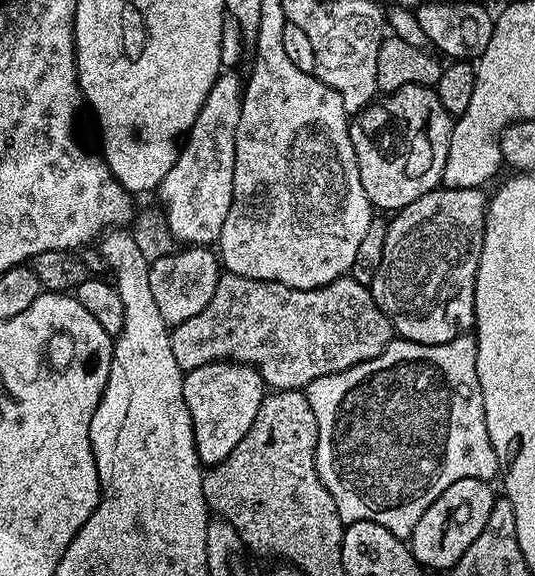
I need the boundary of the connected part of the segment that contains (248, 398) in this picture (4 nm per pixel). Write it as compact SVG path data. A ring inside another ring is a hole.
M214 361L205 367L186 370L183 378L183 398L185 407L189 407L189 419L193 419L193 435L200 462L210 467L221 463L245 439L253 419L257 419L257 407L261 407L265 396L265 386L261 375L251 365L240 365L237 361Z

